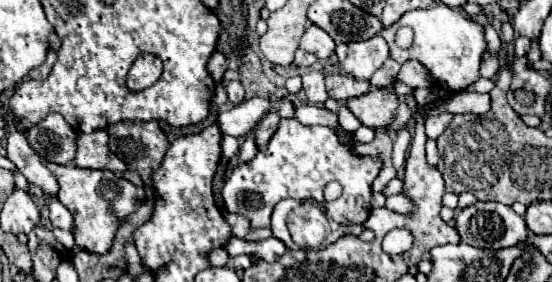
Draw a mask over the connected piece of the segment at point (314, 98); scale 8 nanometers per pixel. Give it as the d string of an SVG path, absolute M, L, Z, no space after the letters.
M309 70L303 74L303 90L309 98L309 102L325 102L327 90L325 90L325 74L321 70Z

